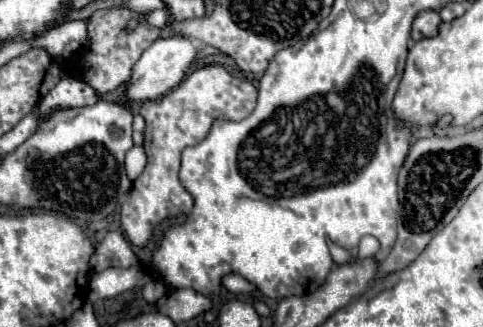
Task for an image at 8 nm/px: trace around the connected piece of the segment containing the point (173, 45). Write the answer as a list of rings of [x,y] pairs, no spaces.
[[[187,37],[157,39],[141,55],[141,59],[135,63],[133,75],[131,75],[129,83],[127,83],[127,101],[129,103],[133,103],[133,101],[149,101],[149,99],[165,95],[167,91],[171,91],[175,85],[181,83],[181,79],[185,77],[185,73],[191,67],[195,57],[197,57],[197,49]]]

